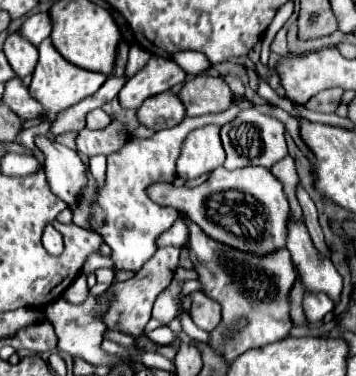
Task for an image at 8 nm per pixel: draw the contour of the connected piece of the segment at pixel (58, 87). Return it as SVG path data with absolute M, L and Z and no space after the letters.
M45 39L45 41L39 45L39 63L37 63L37 67L35 67L35 71L33 71L33 79L31 79L31 85L29 85L31 97L37 99L37 101L43 105L43 115L25 121L22 130L35 127L35 125L39 125L39 123L51 123L51 121L55 121L55 117L57 117L61 111L65 111L65 109L77 105L77 103L83 101L85 97L93 95L93 93L105 83L105 79L107 79L107 77L105 77L103 73L87 71L87 69L81 69L81 67L77 67L77 65L65 61L65 59L57 53L57 49L53 47L51 39Z

